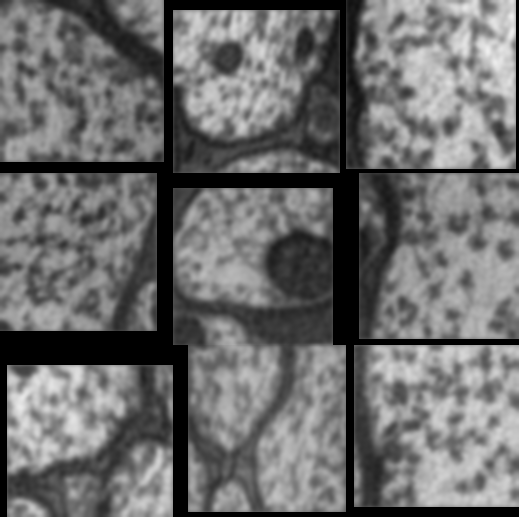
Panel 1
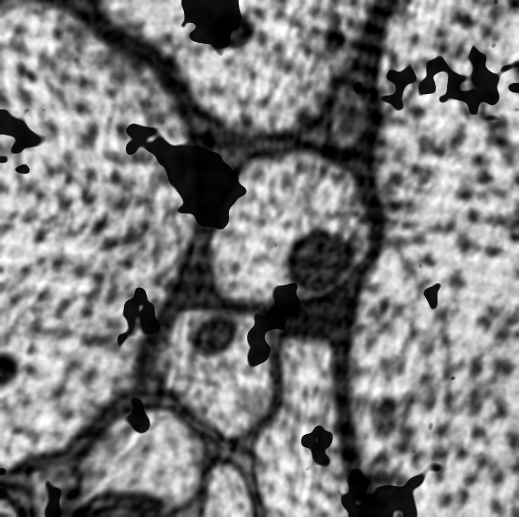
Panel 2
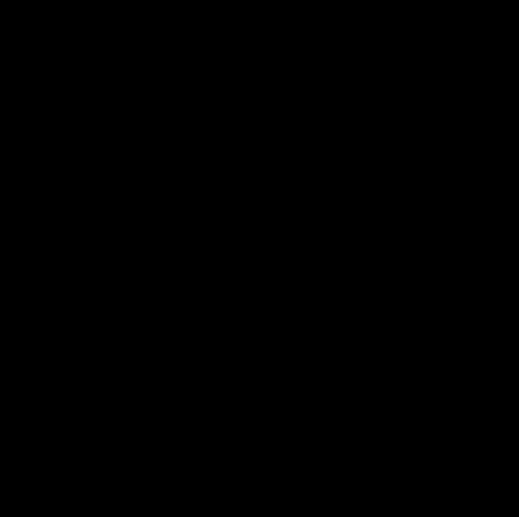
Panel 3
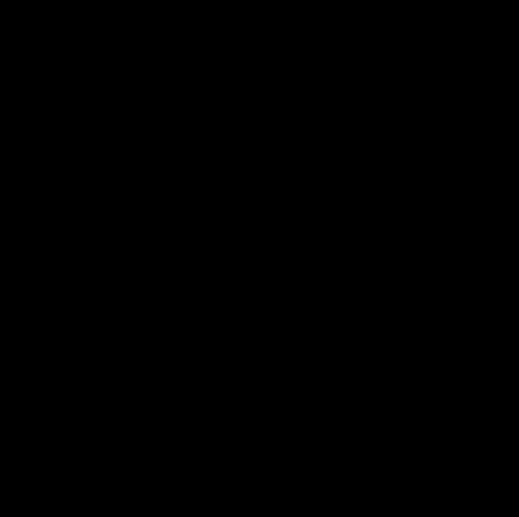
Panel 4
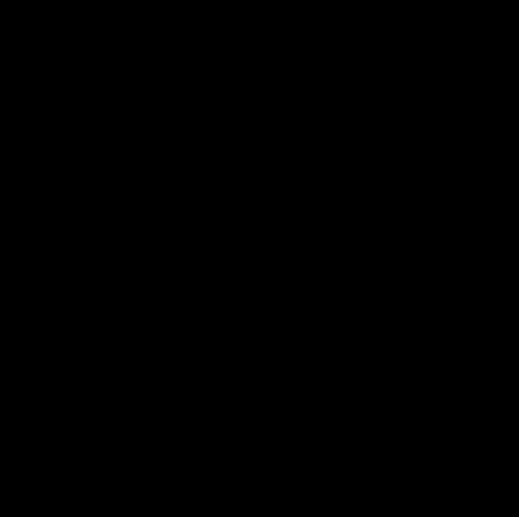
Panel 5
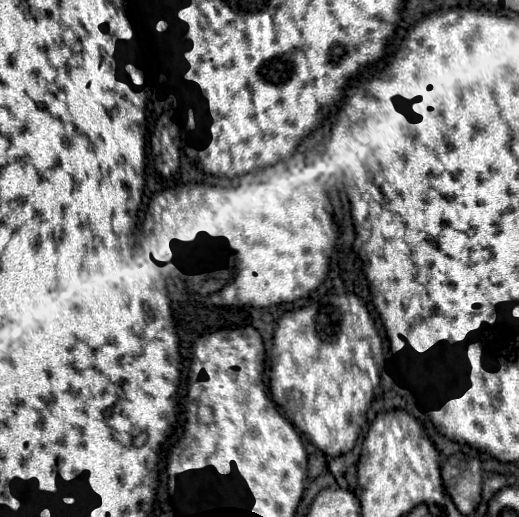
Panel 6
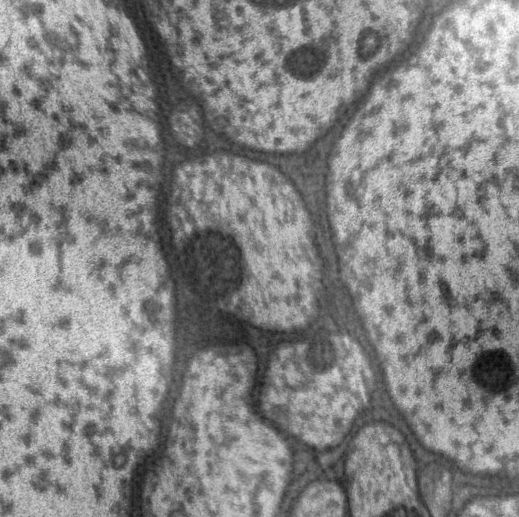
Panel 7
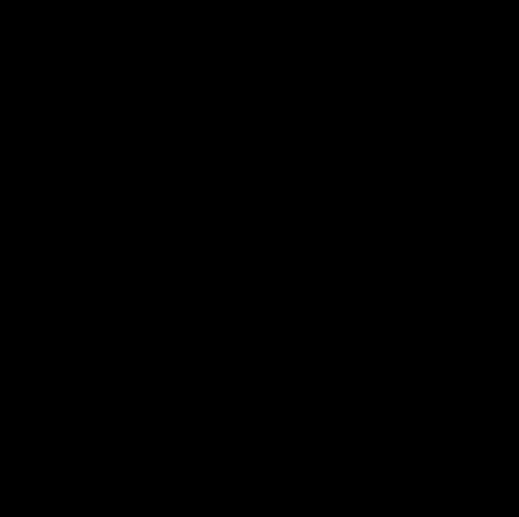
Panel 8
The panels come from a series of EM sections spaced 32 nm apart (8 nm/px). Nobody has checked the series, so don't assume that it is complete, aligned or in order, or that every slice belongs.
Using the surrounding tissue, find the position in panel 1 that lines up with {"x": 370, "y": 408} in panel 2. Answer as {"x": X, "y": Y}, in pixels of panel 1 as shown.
{"x": 383, "y": 387}

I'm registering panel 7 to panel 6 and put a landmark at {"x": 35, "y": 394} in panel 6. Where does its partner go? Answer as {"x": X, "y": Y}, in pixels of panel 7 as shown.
{"x": 22, "y": 406}

